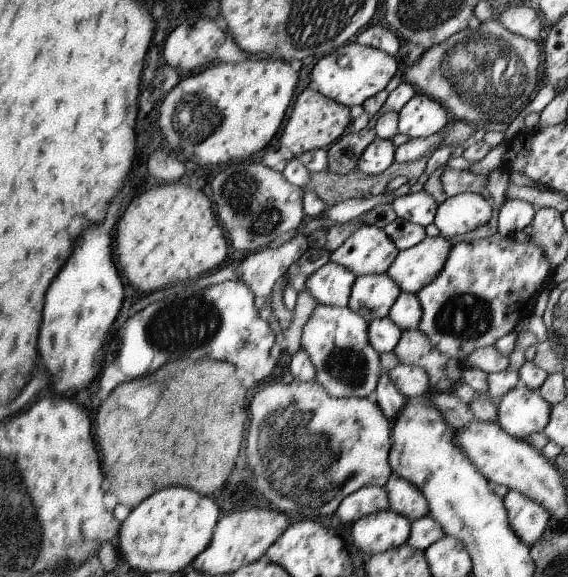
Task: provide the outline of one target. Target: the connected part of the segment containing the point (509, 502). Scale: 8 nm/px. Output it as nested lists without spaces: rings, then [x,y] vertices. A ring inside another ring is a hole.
[[[512,489],[504,496],[503,502],[511,530],[523,544],[531,548],[542,538],[551,514],[531,498]]]

